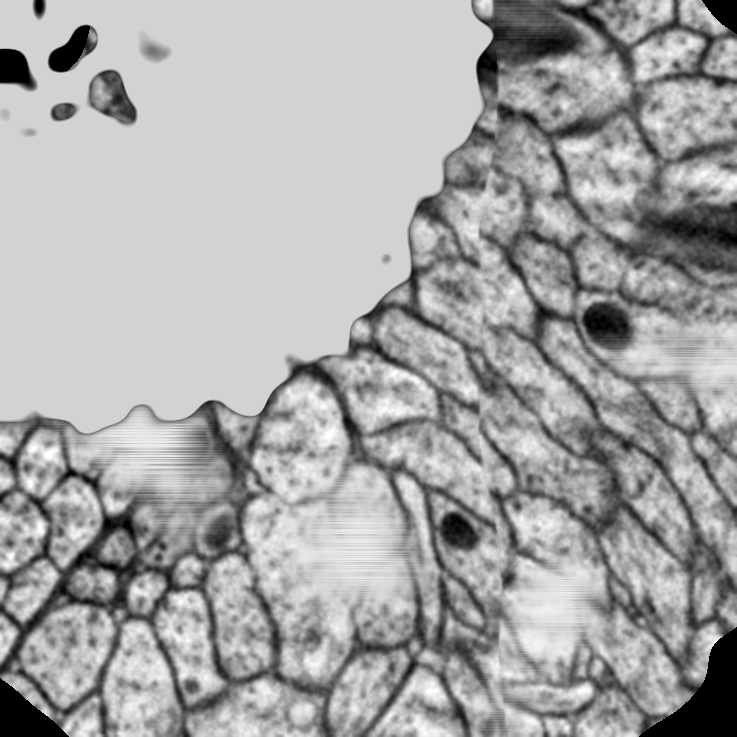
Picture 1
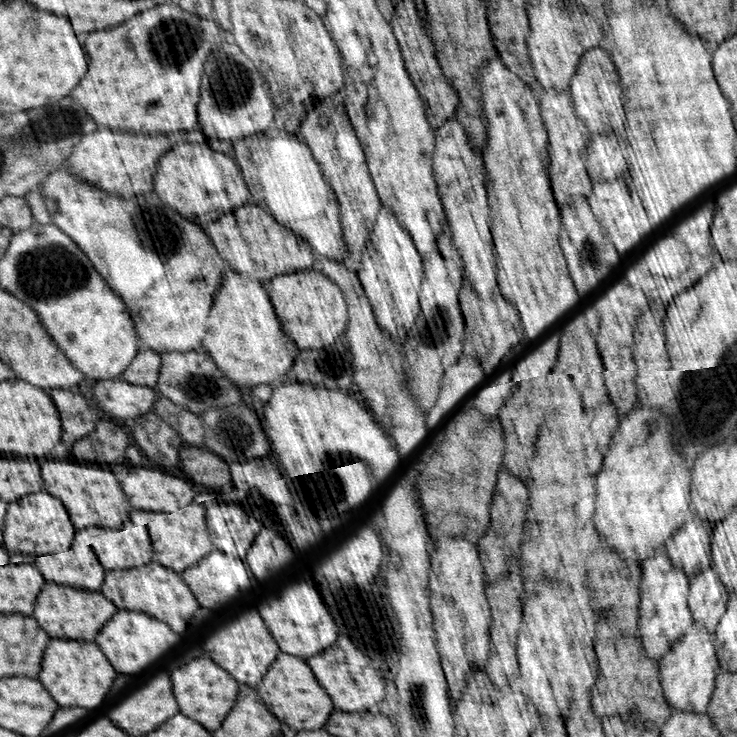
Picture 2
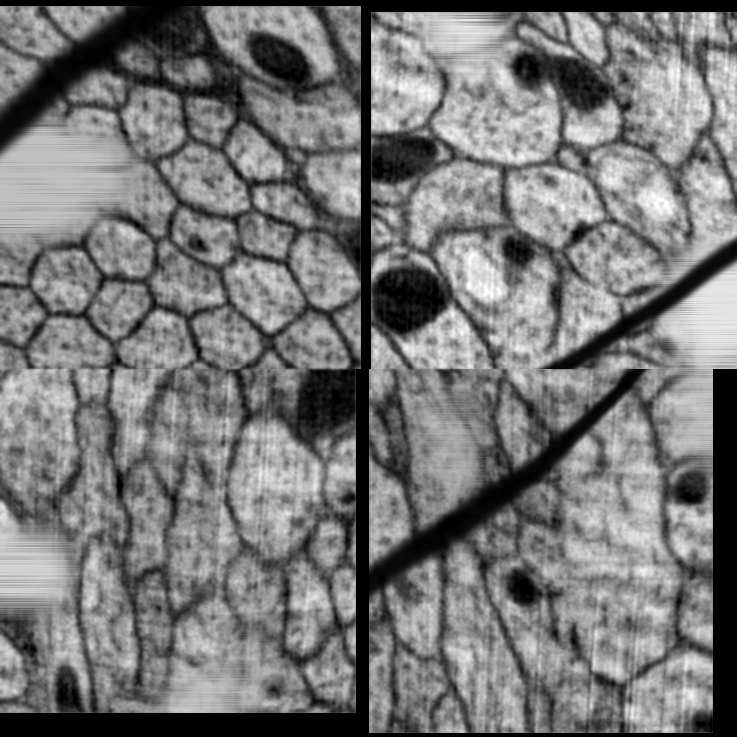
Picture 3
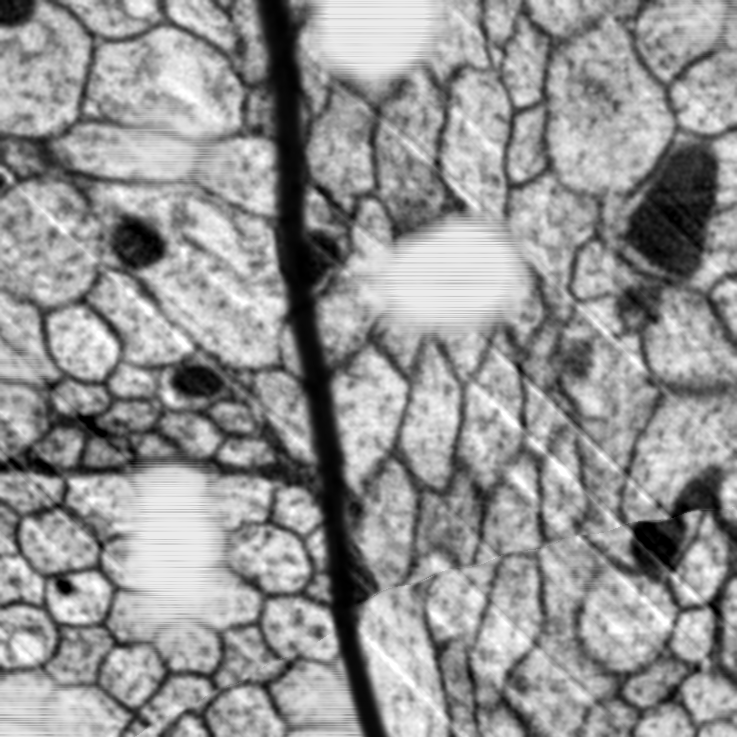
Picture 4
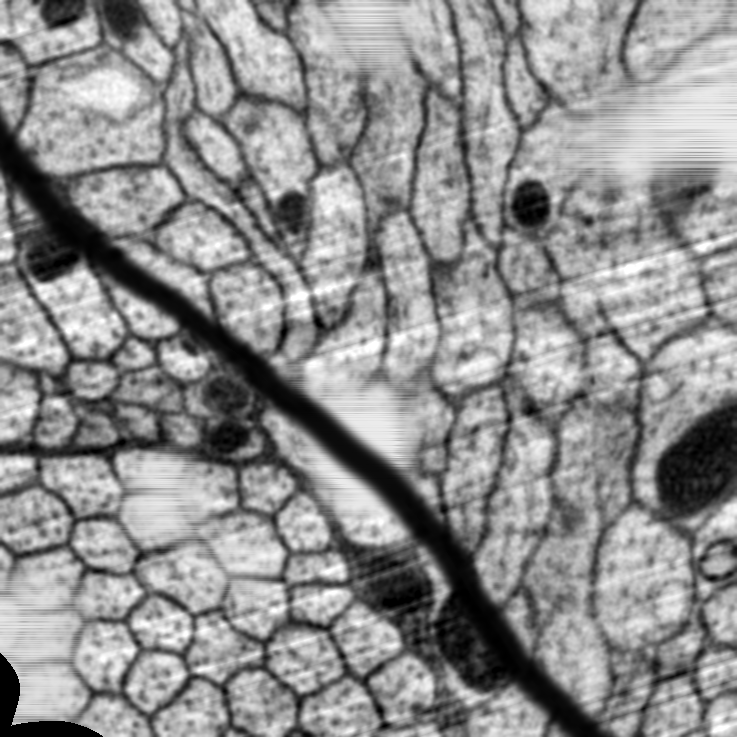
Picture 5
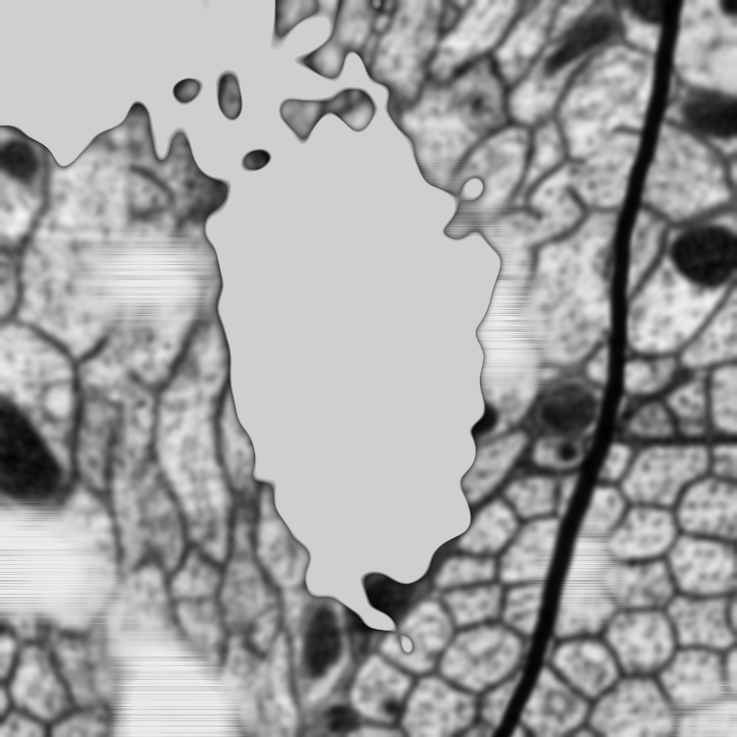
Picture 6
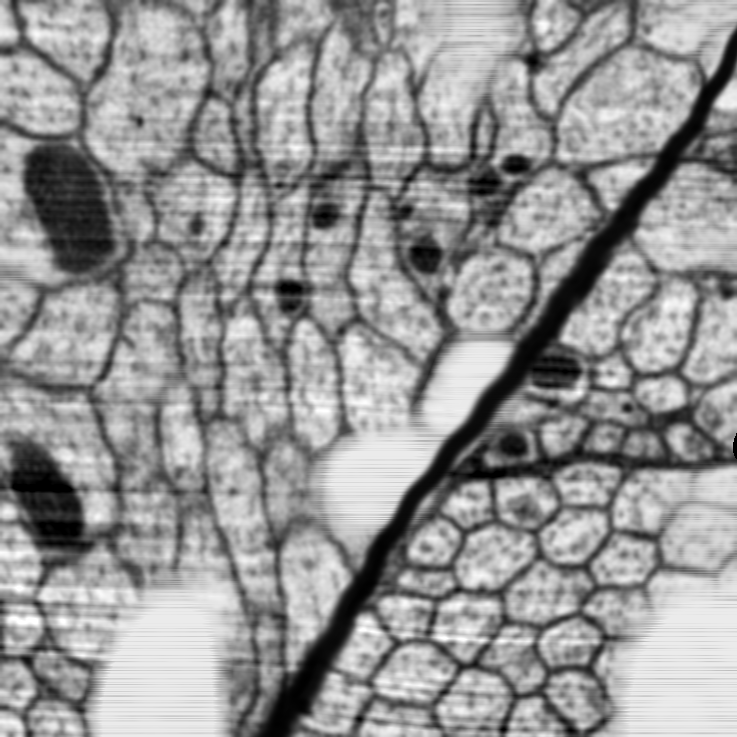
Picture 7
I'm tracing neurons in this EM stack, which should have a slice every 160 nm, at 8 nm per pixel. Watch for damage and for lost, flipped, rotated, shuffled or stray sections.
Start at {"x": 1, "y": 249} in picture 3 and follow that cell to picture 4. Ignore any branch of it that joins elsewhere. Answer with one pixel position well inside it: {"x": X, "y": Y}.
{"x": 75, "y": 662}

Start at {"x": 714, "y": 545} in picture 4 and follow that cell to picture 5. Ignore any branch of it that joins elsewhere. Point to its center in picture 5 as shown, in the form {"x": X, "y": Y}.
{"x": 734, "y": 522}

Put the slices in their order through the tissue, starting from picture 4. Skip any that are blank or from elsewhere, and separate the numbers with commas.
4, 7, 1, 5, 6, 3, 2

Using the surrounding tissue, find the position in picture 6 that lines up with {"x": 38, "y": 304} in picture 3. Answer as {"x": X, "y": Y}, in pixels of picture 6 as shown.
{"x": 671, "y": 661}

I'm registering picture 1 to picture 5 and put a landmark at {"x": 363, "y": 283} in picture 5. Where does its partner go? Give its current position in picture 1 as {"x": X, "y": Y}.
{"x": 453, "y": 442}

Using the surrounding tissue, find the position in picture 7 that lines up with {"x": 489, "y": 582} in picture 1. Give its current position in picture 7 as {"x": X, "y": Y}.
{"x": 449, "y": 155}

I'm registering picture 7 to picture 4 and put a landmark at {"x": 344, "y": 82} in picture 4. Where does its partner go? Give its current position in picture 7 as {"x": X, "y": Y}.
{"x": 387, "y": 88}

